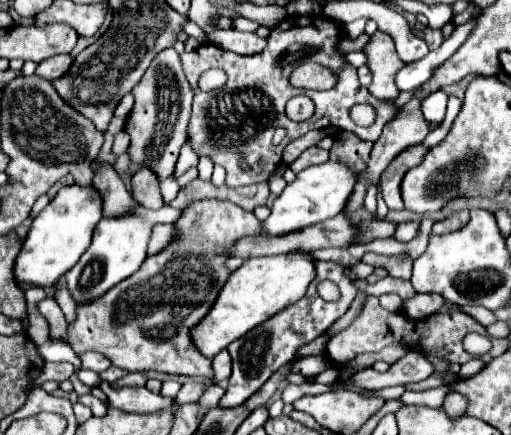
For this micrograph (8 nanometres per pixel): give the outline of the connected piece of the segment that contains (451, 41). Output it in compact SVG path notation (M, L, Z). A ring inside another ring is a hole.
M468 21L468 23L460 25L460 27L456 27L454 33L436 51L430 51L424 59L420 59L416 63L404 65L396 73L396 87L400 91L412 91L412 89L420 87L422 83L426 83L432 77L434 69L438 69L464 43L464 39L470 35L474 23L476 21Z

